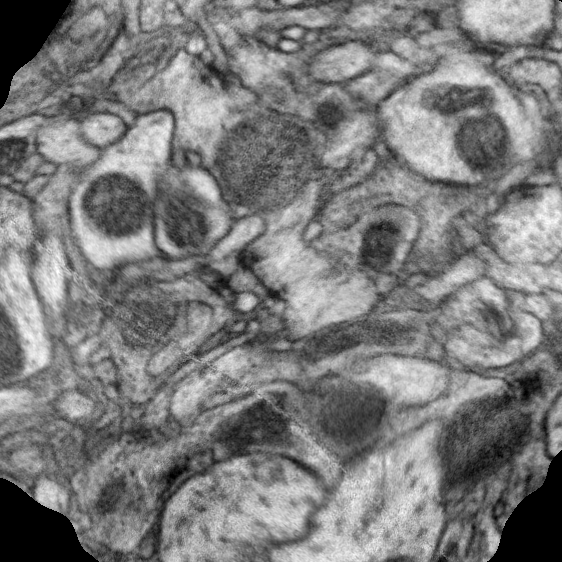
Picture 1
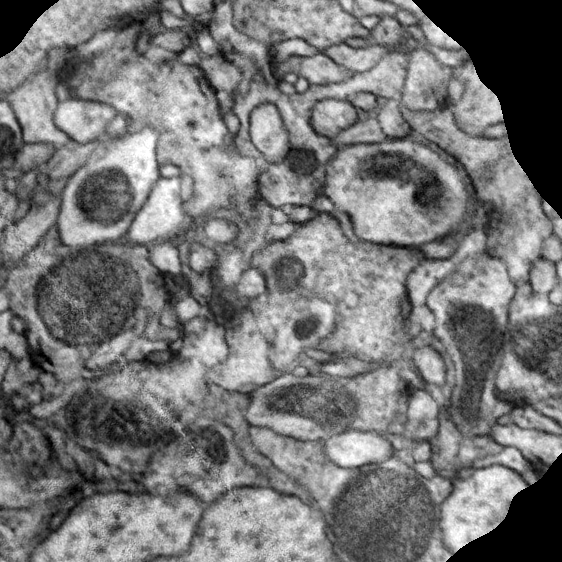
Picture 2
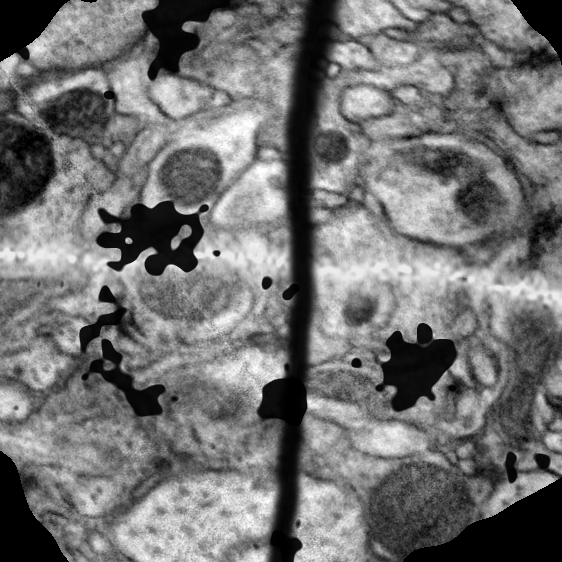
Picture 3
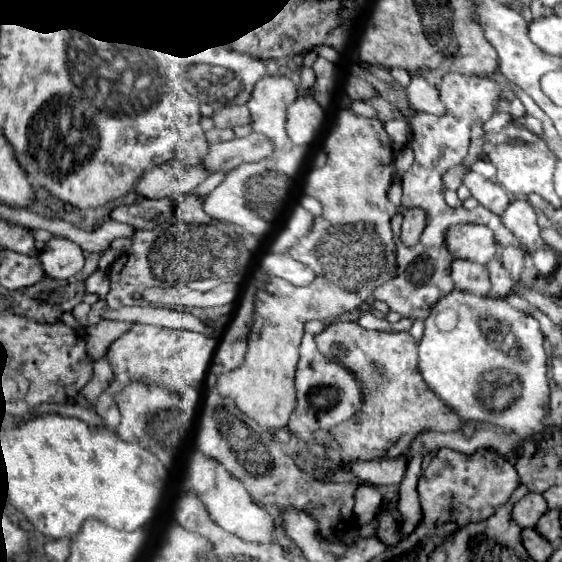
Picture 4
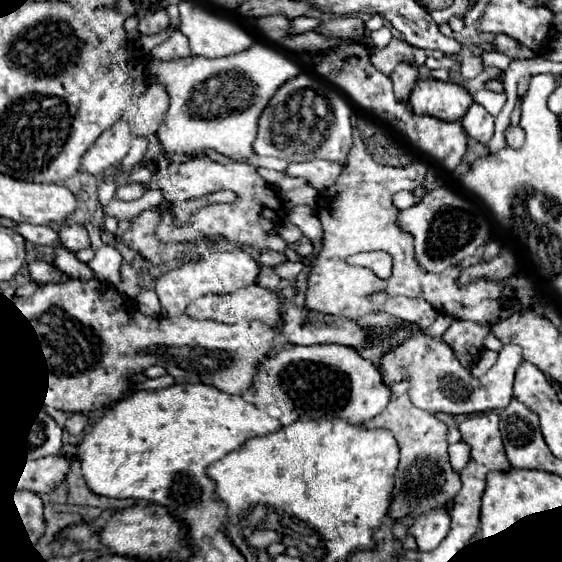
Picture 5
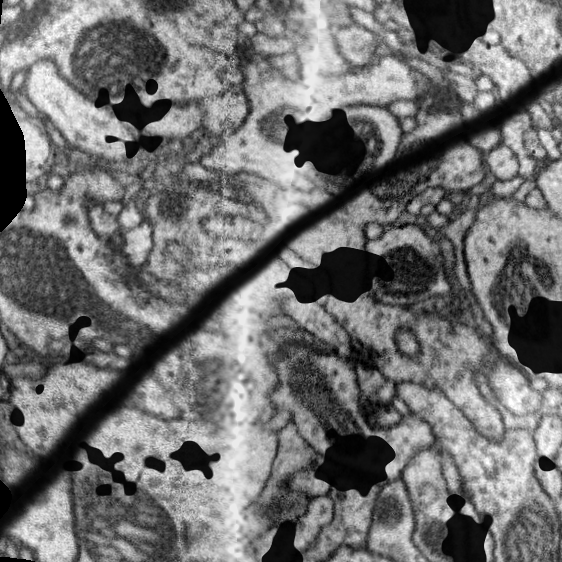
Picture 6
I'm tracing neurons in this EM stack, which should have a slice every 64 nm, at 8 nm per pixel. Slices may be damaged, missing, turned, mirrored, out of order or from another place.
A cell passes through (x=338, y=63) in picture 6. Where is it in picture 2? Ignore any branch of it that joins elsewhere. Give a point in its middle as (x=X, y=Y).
(x=34, y=103)

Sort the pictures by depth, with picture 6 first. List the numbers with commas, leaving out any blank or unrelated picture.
6, 5, 1, 4, 3, 2

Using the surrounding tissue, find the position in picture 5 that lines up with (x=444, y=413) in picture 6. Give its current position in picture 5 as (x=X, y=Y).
(x=534, y=335)

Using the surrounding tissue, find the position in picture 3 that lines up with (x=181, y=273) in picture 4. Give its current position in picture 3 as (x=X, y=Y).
(x=191, y=298)

